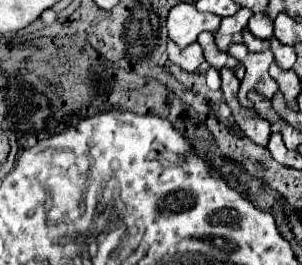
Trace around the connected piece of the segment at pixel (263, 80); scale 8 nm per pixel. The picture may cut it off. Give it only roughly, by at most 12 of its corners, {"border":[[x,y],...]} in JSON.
{"border":[[230,44],[228,54],[246,68],[240,104],[252,108],[250,90],[266,98],[278,90],[268,74],[272,52],[256,54],[244,44]]}

